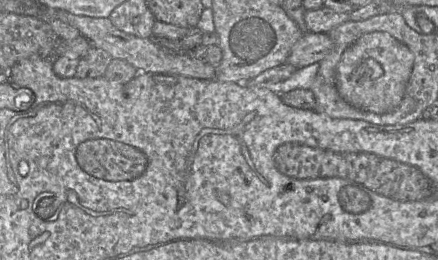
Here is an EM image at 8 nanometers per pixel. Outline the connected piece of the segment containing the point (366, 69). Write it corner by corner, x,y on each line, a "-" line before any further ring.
385,32
364,34
342,54
336,68
336,89
351,106
383,114
396,109
405,94
413,69
414,55
403,43

